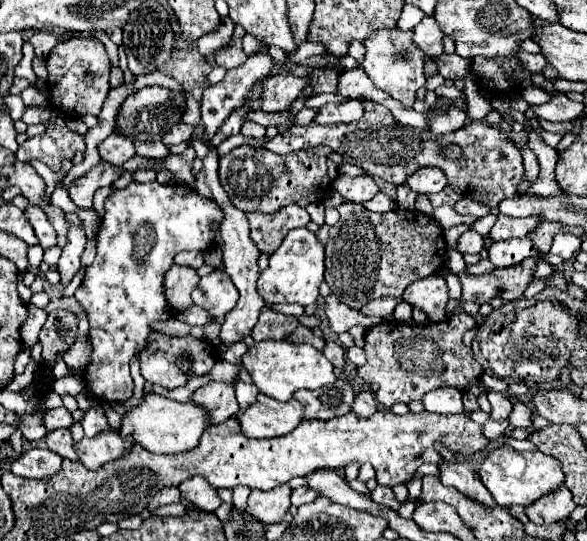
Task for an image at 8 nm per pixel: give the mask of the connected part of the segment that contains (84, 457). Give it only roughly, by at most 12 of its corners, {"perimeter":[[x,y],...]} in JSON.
{"perimeter":[[115,430],[83,438],[79,460],[89,470],[125,458],[129,442]]}

